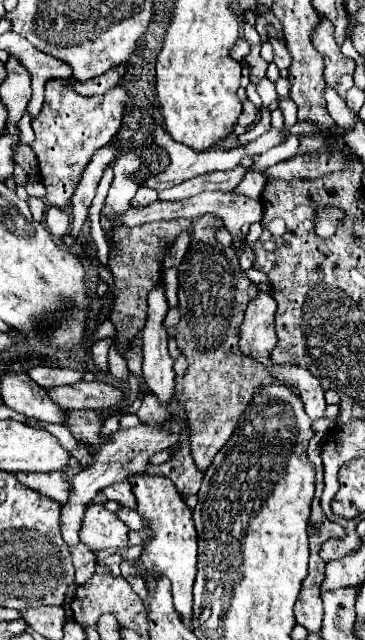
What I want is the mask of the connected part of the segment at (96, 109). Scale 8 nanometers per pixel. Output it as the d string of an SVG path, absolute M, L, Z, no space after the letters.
M52 79L46 83L46 101L44 107L40 111L38 117L32 119L32 129L34 129L34 143L30 145L32 151L38 157L38 167L40 167L40 181L46 187L46 203L50 205L58 205L58 207L66 207L70 205L70 197L82 177L82 169L86 167L86 163L90 161L90 157L94 155L96 149L100 149L102 145L110 143L112 137L118 133L120 125L122 125L122 117L126 111L126 103L130 101L130 93L124 85L116 85L110 91L96 95L96 97L84 97L80 93L74 91L74 83L76 79Z

